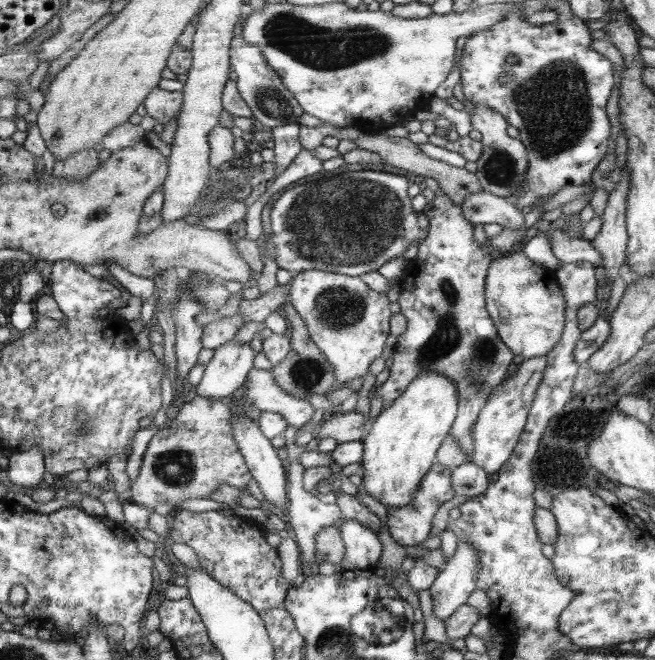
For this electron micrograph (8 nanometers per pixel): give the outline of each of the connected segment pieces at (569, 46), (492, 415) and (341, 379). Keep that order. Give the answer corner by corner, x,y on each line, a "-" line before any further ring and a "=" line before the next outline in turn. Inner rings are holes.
556,1
546,4
545,8
556,12
558,19
536,25
516,16
501,26
467,37
460,58
461,83
466,99
476,105
484,103
492,111
504,115
508,123
518,128
520,142
525,144
528,152
528,171
524,173
524,185
510,199
511,204
522,214
523,224
521,228
503,227
500,234
489,238
494,256
510,255
518,250
518,244
526,240
525,232
540,220
552,196
570,184
588,184
592,172
608,150
610,122
606,116
606,100
610,98
616,82
612,62
592,49
593,40
587,21
578,18
570,4
-
508,55
516,57
516,64
508,64
-
502,76
512,76
512,79
502,83
=
545,356
520,359
517,367
516,373
511,373
490,391
486,404
482,407
474,425
472,425
472,440
474,440
472,462
476,466
484,468
488,476
500,471
500,468
512,456
512,452
514,452
514,448
520,440
527,423
530,407
534,403
536,389
538,389
544,374
=
310,270
296,273
289,284
290,303
296,307
298,316
306,323
306,329
311,340
326,356
326,359
334,367
334,385
332,390
339,388
341,384
368,372
370,364
382,356
382,350
386,346
386,338
390,334
388,330
388,318
390,312
390,300
388,295
371,290
361,277
345,276
338,272
324,272
322,270

